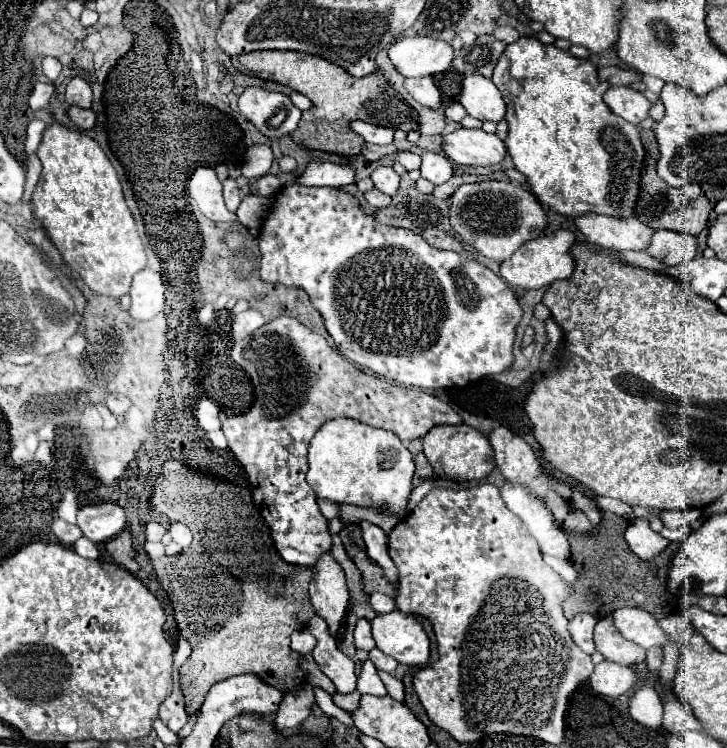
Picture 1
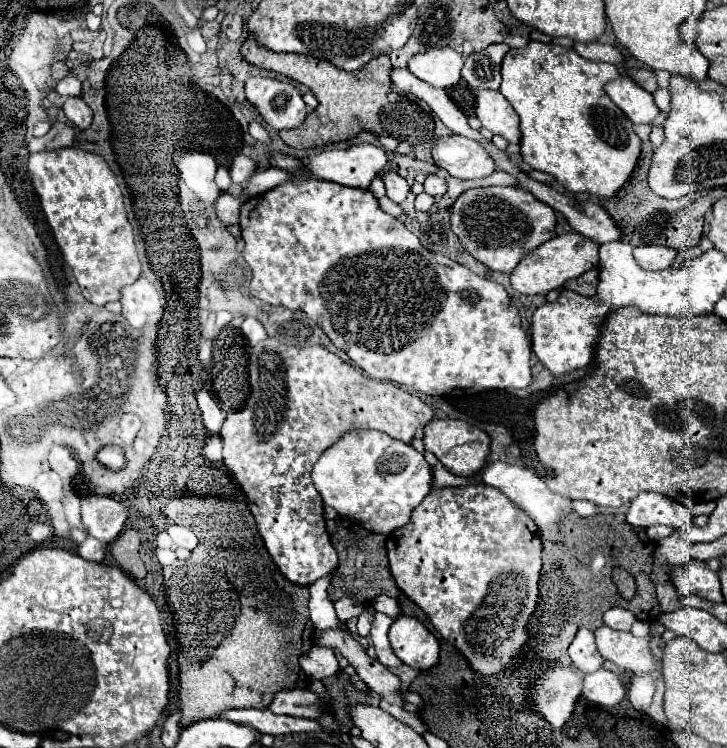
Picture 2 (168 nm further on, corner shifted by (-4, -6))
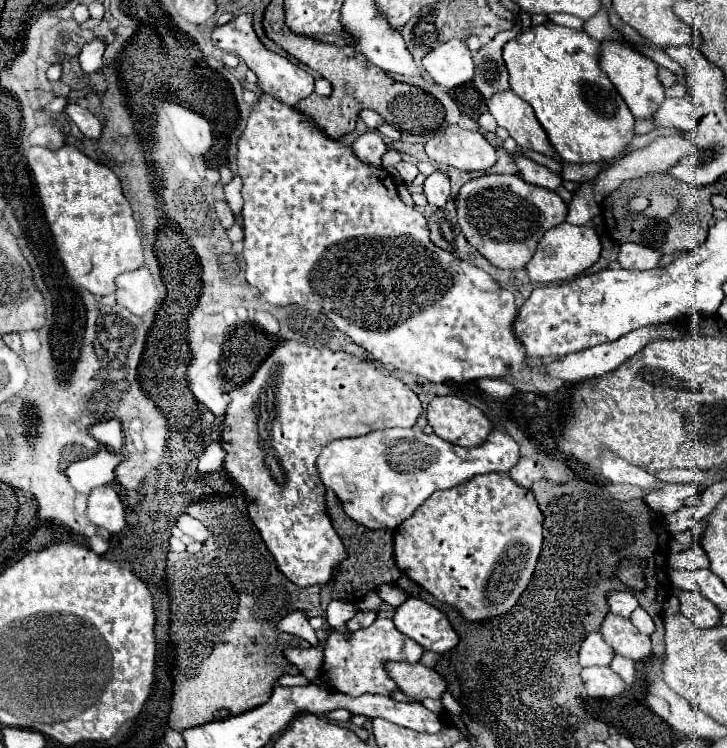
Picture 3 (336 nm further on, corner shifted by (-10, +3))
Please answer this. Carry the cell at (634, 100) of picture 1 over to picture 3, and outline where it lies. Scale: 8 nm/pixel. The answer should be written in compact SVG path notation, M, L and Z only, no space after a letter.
M626 42L604 44L602 54L600 54L600 68L608 74L610 82L616 86L616 90L620 92L620 96L628 104L634 118L652 118L654 112L660 108L660 104L666 98L664 96L664 86L660 84L660 80L656 76L658 66L650 58L646 58L644 54L636 52Z

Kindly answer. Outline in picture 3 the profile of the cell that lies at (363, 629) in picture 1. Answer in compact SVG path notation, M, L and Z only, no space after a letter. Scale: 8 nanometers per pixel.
M372 590L372 592L368 592L368 594L364 596L364 600L362 600L358 606L360 606L360 610L366 610L366 612L380 612L382 600L380 600L380 596Z

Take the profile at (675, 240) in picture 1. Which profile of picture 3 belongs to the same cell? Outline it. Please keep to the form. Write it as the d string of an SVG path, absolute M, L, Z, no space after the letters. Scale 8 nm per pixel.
M622 244L618 254L618 264L630 270L650 270L662 260L662 254L640 244Z

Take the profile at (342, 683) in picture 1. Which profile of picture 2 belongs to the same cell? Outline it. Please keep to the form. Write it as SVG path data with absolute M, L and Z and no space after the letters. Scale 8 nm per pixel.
M314 645L306 655L300 655L300 667L310 675L312 679L324 679L338 671L338 661L332 649Z

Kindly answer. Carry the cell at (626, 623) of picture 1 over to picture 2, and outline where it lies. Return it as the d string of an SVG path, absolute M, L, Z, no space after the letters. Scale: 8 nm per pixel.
M612 607L604 613L604 623L612 629L620 629L620 631L630 631L630 625L634 623L634 613L622 607Z

